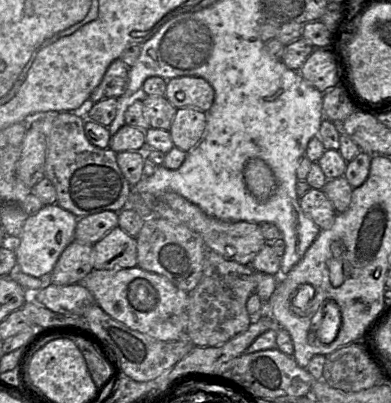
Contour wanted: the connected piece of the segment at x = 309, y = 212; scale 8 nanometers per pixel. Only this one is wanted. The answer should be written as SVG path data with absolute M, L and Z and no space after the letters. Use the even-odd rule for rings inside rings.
M311 188L299 198L299 205L304 214L311 219L320 230L329 228L336 217L333 204L322 189Z

